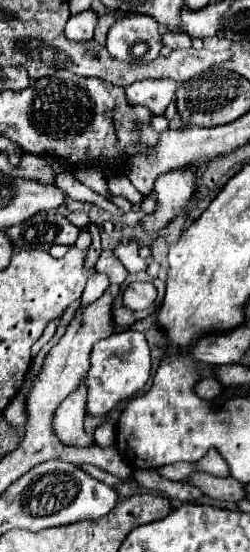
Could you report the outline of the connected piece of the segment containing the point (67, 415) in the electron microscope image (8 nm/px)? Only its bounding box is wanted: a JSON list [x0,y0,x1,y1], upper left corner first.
[51,385,95,446]

